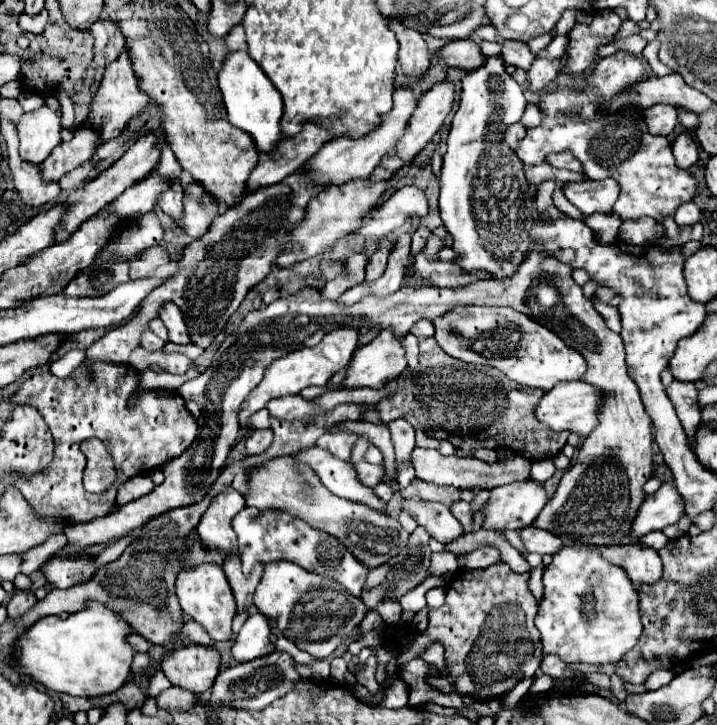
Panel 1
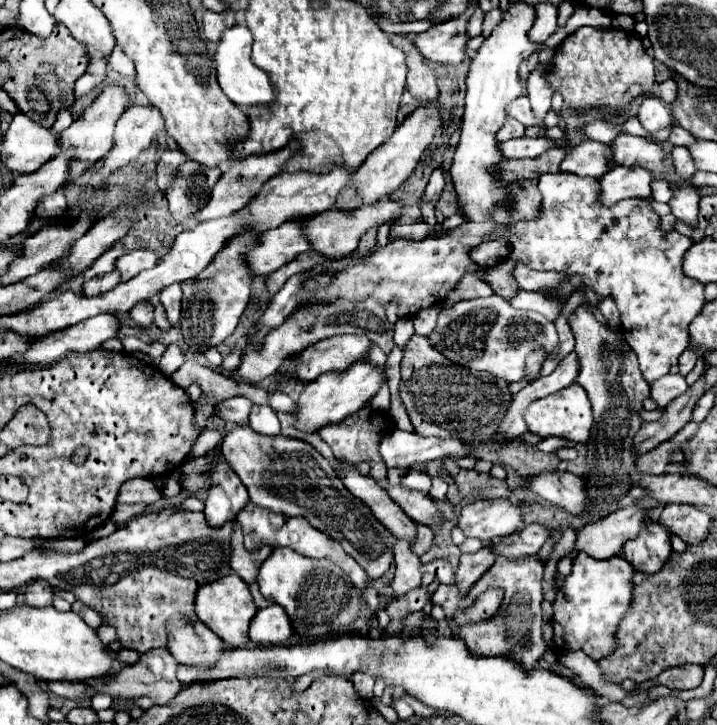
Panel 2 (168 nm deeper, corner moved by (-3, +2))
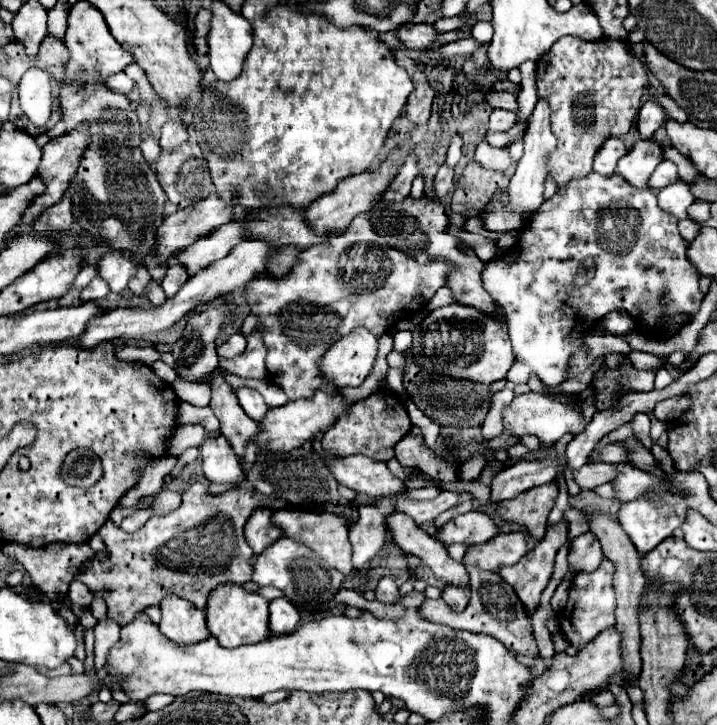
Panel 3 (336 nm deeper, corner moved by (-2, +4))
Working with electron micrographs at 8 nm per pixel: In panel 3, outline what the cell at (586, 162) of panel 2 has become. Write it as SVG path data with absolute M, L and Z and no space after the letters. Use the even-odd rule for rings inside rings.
M609 138L597 152L595 156L595 164L593 164L593 172L603 174L603 176L613 176L617 162L621 156L627 154L625 144L619 138Z

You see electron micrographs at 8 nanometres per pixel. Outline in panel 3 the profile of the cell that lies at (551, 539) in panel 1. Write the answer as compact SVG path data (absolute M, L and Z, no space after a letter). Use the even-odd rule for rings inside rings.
M511 532L493 536L493 540L489 540L487 544L469 546L463 556L463 562L471 564L473 568L497 572L503 566L519 562L527 552L529 552L527 538L521 532Z

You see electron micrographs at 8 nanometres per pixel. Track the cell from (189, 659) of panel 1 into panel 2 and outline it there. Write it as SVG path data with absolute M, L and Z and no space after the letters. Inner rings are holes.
M174 616L168 622L168 652L180 666L210 668L216 666L224 652L224 642L202 622L188 624Z

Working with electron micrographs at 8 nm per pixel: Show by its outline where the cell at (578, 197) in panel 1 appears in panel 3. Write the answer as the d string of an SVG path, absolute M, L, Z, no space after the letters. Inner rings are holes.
M639 140L635 148L619 160L617 174L627 178L635 188L647 188L647 180L659 162L663 162L663 146L657 140Z

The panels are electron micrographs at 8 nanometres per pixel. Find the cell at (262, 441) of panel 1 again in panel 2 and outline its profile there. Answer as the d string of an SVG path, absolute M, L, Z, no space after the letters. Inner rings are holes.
M252 406L248 424L252 430L264 436L278 436L280 434L280 422L276 418L276 412L270 406Z

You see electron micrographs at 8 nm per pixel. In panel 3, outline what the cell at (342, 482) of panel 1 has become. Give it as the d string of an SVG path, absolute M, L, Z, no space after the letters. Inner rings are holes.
M393 512L387 520L387 528L391 530L395 544L403 552L417 556L425 566L429 566L437 580L469 588L469 576L465 566L449 558L445 546L429 536L425 530L421 530L409 516Z

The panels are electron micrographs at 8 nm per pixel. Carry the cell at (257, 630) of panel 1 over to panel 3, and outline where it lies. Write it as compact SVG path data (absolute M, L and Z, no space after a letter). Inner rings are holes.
M275 598L269 604L269 628L275 636L287 634L297 628L299 624L299 610L287 598Z

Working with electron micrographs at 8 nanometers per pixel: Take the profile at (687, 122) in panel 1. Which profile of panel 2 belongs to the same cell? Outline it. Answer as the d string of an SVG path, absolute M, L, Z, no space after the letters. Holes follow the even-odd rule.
M584 26L570 34L558 48L554 62L548 66L548 82L554 90L562 92L568 108L606 108L608 112L622 112L628 102L640 94L652 92L660 100L674 104L678 98L676 82L654 84L654 64L644 52L636 32L618 28L596 30Z

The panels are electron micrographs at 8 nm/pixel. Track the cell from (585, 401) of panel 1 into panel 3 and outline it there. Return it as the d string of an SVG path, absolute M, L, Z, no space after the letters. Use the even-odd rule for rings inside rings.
M527 392L527 394L519 394L511 400L511 404L507 404L503 408L503 426L505 430L509 430L515 436L527 436L527 434L535 434L539 436L539 440L543 444L555 444L563 434L579 434L585 428L583 422L583 412L579 406L579 398L573 404L563 404L559 400L555 400L553 396L547 394L535 394L535 392Z

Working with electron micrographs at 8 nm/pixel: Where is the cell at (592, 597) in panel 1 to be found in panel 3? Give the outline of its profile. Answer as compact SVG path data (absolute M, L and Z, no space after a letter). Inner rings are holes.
M603 560L601 566L591 574L577 574L573 578L573 586L569 590L569 602L565 610L559 612L559 616L565 616L567 620L561 622L561 630L567 638L567 642L581 650L587 642L591 642L599 632L611 628L615 624L615 592L613 592L613 572L615 566L609 560Z

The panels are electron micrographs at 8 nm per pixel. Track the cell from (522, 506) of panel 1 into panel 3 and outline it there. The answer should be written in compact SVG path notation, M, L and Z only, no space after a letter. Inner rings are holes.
M467 512L455 516L435 532L435 540L449 546L453 542L473 546L491 540L497 534L495 522L485 512Z

